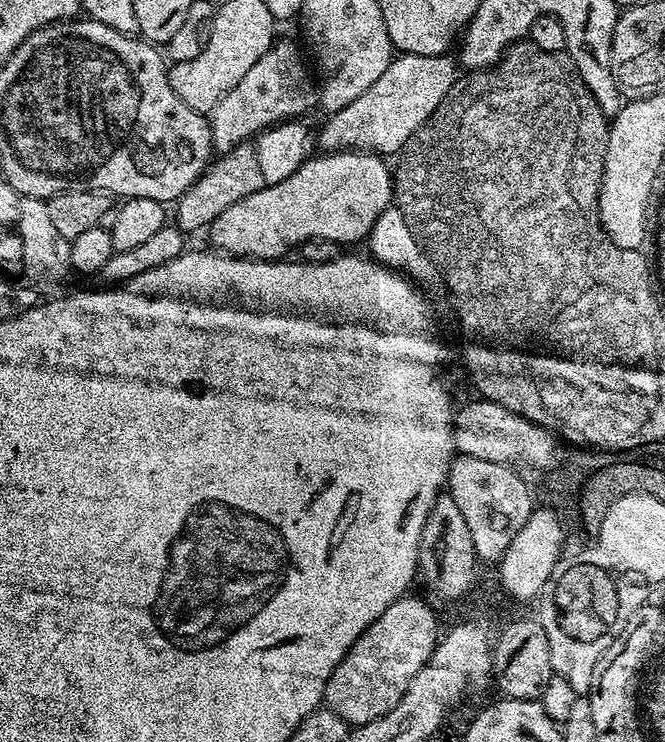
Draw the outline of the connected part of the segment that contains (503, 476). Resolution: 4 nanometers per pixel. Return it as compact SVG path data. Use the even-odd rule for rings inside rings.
M463 454L457 455L452 461L446 492L454 498L470 530L477 561L499 562L533 512L532 492L516 472L519 471L507 464L486 462L486 458L470 458Z

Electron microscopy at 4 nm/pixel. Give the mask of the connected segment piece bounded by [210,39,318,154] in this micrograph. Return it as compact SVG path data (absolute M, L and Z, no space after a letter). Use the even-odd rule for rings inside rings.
M277 39L254 66L242 77L242 82L234 86L218 102L210 114L212 125L212 147L223 154L234 150L243 140L249 140L265 128L273 127L283 121L303 117L318 100L318 88L314 76L308 73L300 52L288 40Z

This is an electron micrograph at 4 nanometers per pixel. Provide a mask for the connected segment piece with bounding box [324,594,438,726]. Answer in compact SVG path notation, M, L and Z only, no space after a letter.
M412 594L401 596L356 639L342 662L338 662L334 674L330 674L330 682L326 682L324 704L349 726L374 722L382 714L390 714L402 694L406 694L414 674L428 664L437 639L436 616L431 606L424 600L415 600Z

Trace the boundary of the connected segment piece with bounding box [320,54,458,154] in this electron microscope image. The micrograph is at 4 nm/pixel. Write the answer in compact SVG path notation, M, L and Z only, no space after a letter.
M400 54L393 59L391 66L370 86L370 90L362 90L350 106L342 106L342 110L331 113L328 121L320 128L320 144L325 153L362 152L399 153L400 148L434 114L438 102L446 98L450 86L458 78L458 64L451 55L443 56L410 56Z

